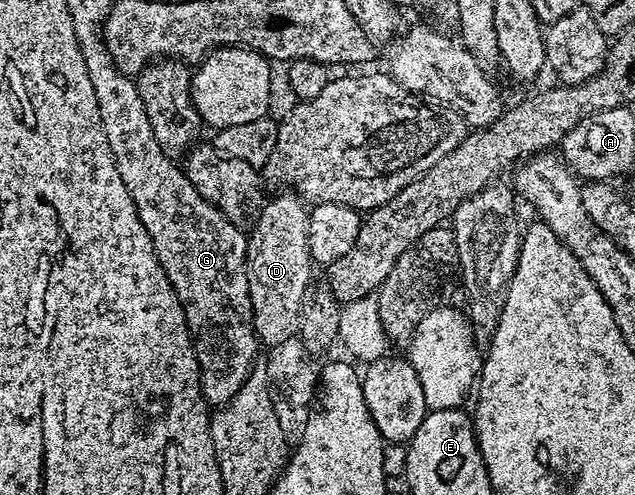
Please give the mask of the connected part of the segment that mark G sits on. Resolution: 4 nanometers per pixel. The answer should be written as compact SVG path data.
M102 34L76 39L90 72L90 84L94 84L110 152L134 200L140 222L154 244L154 252L184 309L188 335L192 337L200 369L204 401L209 407L219 408L242 388L257 361L258 339L252 326L245 231L204 200L185 171L158 148L135 81L113 66Z

